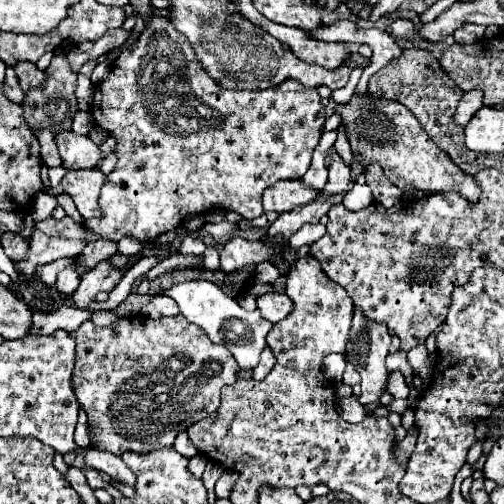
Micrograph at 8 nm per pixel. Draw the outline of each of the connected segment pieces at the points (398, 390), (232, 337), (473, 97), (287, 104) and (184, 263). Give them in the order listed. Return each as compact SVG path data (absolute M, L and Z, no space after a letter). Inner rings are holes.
M393 371L391 373L391 379L389 379L389 385L387 385L387 391L395 397L395 399L405 399L405 377L399 373L399 371Z
M209 281L179 283L161 294L173 297L177 301L183 317L189 323L195 323L197 327L201 327L211 337L213 343L225 345L233 353L233 357L237 359L241 369L253 369L259 363L259 355L267 345L265 337L271 331L273 323L265 321L261 315L251 315L251 311L245 311L239 303L235 303L235 299L227 297L215 283L209 283ZM221 303L223 303L223 309L221 309Z
M479 89L463 93L463 97L455 109L455 123L465 127L469 123L469 119L475 115L475 111L481 107L483 107L483 93Z
M153 17L153 21L141 33L139 41L129 51L125 51L119 59L113 61L109 77L95 87L91 117L93 117L97 127L101 127L103 131L107 131L109 135L113 135L117 139L117 151L115 151L117 153L117 165L107 175L107 181L105 181L101 195L99 195L101 217L85 222L86 231L91 237L107 237L113 241L119 241L123 237L133 237L137 241L151 241L161 233L177 229L189 215L203 215L207 211L213 211L215 207L233 209L243 219L255 219L255 217L263 215L261 193L267 187L271 187L275 181L301 179L303 173L309 169L313 149L319 143L321 127L325 123L325 107L321 105L321 97L315 89L305 89L303 85L299 85L299 81L293 81L293 79L287 79L279 87L269 89L269 91L229 91L229 89L223 89L205 73L201 63L195 59L191 43L181 33L177 33L173 29L171 21L163 19L163 17Z
M169 257L169 259L163 259L161 263L157 263L149 273L147 273L147 279L155 279L157 275L165 273L165 271L173 271L173 269L181 269L181 267L193 267L193 265L199 265L203 261L203 257Z

